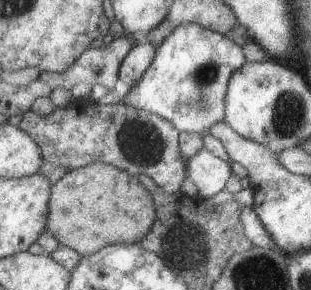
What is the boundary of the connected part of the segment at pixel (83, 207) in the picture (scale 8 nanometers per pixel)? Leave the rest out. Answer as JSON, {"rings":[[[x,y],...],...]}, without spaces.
{"rings":[[[105,162],[85,164],[81,168],[67,171],[51,185],[46,229],[64,247],[76,250],[81,256],[92,255],[107,245],[139,243],[155,222],[156,210],[153,202],[154,198],[138,177]]]}

